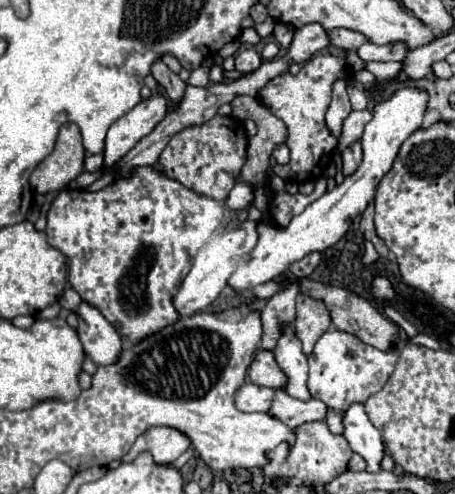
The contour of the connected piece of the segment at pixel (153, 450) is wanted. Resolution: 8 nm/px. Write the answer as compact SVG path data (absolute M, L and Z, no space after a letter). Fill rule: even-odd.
M150 427L136 439L132 451L128 451L122 457L122 463L134 461L140 453L148 451L156 465L168 465L178 455L182 455L188 447L190 447L190 439L184 433L172 427Z

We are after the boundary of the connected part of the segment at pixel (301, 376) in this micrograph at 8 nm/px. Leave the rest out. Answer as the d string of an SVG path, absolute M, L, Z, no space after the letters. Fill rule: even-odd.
M284 327L282 337L278 339L278 345L274 347L274 357L276 357L278 367L288 377L284 391L290 397L296 397L300 401L308 401L310 399L310 393L306 387L308 361L306 361L306 355L302 353L300 339L294 335L294 331L290 327Z

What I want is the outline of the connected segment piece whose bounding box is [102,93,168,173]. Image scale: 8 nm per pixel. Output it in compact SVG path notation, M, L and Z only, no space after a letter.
M154 93L148 101L140 101L132 111L120 117L106 135L104 141L104 165L102 173L112 169L142 137L146 137L166 115L166 99Z

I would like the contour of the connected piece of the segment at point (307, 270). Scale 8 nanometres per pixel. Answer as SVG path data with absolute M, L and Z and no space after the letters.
M312 253L312 255L306 255L304 259L292 263L292 267L288 267L290 273L294 273L296 277L310 277L312 271L320 265L322 261L322 253Z

